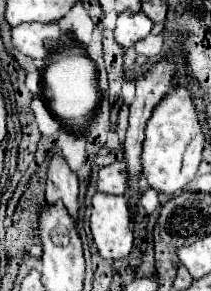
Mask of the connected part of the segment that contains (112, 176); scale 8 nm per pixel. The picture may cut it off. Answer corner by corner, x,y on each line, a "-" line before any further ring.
114,162
104,166
98,174
98,192
124,194
126,192
126,162

